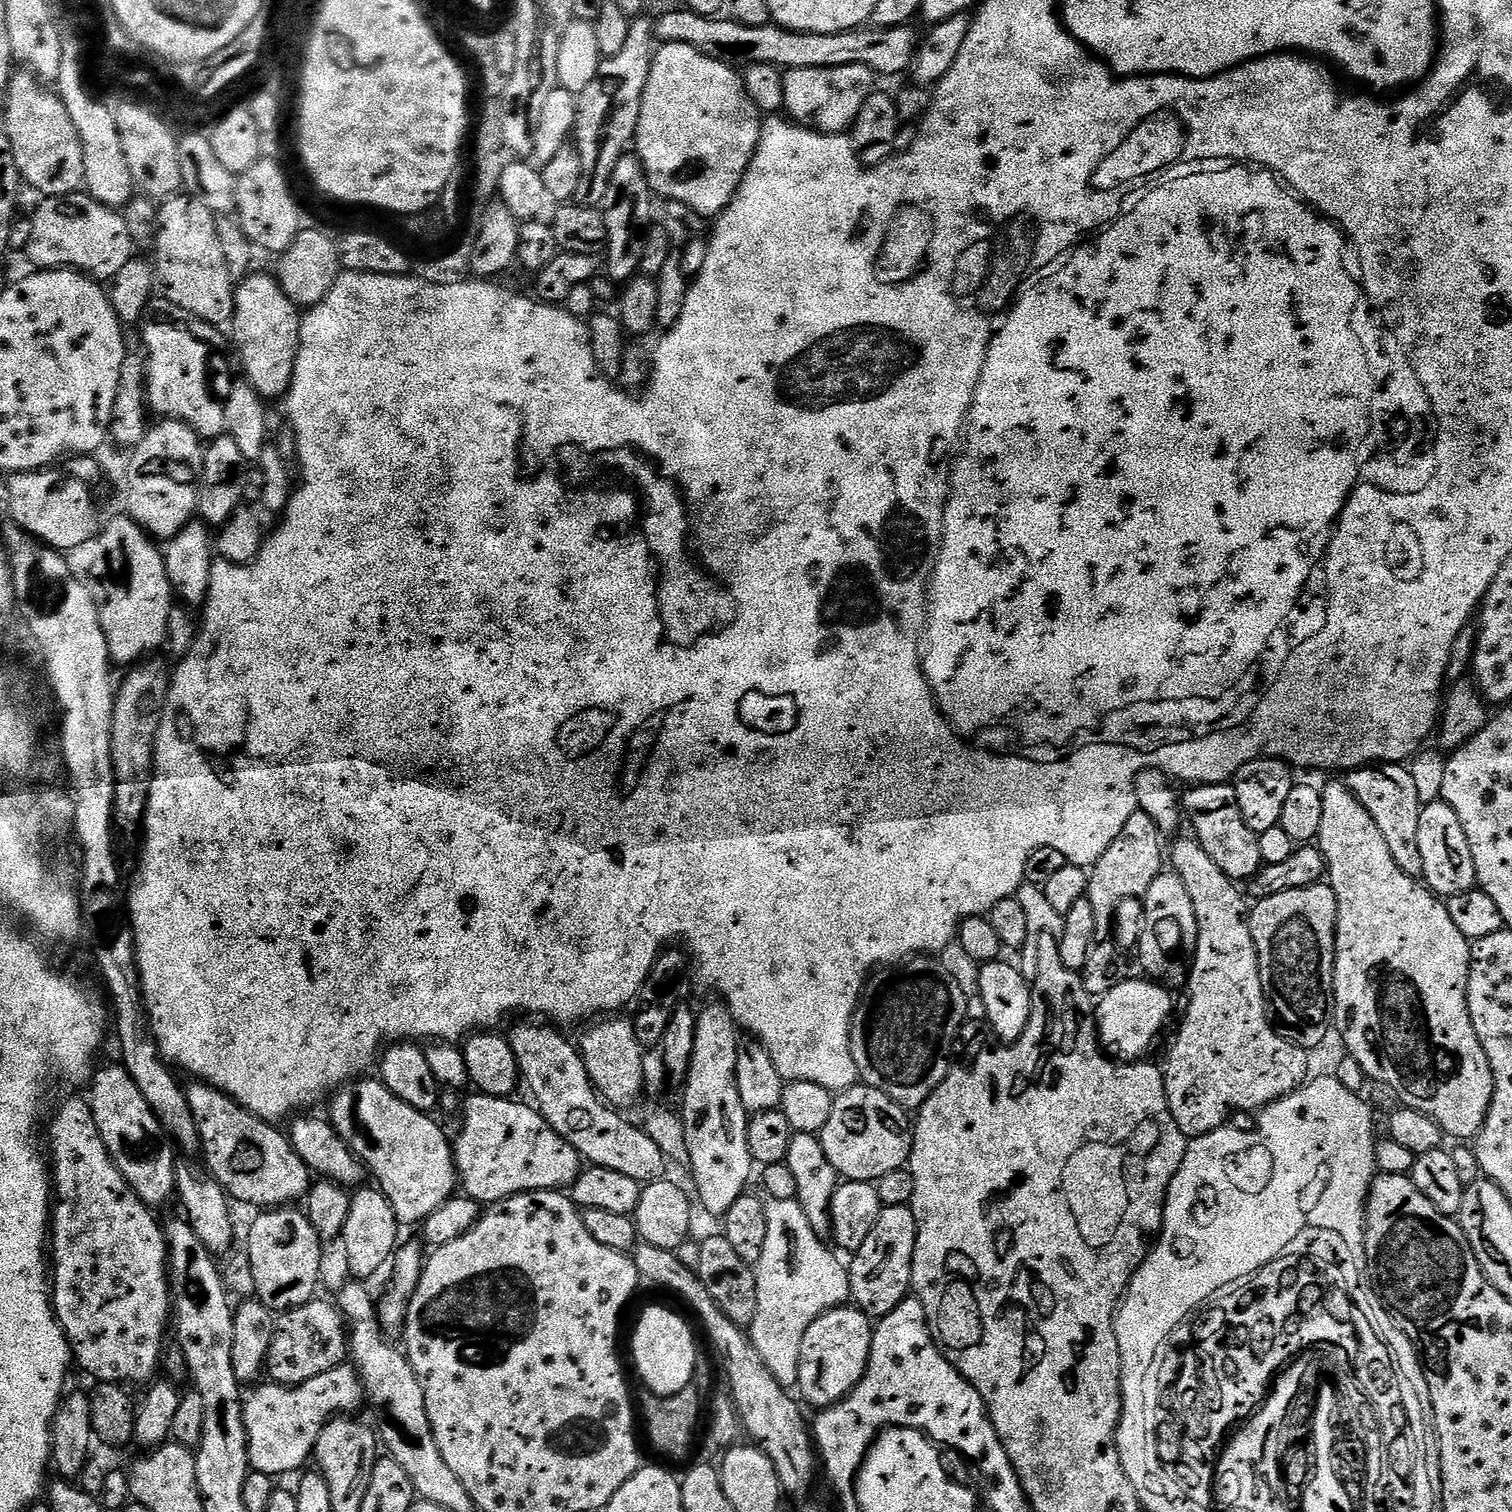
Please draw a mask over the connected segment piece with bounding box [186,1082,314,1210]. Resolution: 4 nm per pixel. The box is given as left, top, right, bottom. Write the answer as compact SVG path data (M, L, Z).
M192 1082L192 1085L187 1085L186 1095L188 1098L188 1105L190 1106L190 1114L194 1114L194 1126L198 1126L198 1134L200 1135L199 1151L201 1153L204 1152L204 1160L208 1163L208 1166L206 1166L207 1171L210 1173L211 1177L224 1188L224 1191L227 1192L228 1196L231 1197L233 1201L241 1200L244 1204L253 1204L256 1210L275 1210L277 1208L295 1205L297 1203L295 1200L303 1201L305 1197L307 1197L308 1190L314 1183L313 1173L308 1171L306 1162L302 1162L302 1158L298 1158L298 1154L294 1150L291 1140L288 1139L283 1131L279 1132L279 1130L276 1129L279 1127L277 1127L275 1123L267 1120L260 1120L254 1114L247 1112L237 1100L230 1099L226 1093L219 1092L216 1088L211 1088L209 1084Z

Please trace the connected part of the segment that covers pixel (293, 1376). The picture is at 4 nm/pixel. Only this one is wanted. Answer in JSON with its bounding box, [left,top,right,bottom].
[266,1298,349,1386]

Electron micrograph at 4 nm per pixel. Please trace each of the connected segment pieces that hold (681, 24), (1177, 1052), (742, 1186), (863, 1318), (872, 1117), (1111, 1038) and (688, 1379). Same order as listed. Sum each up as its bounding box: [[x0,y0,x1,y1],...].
[[654,10,919,77],[1162,834,1310,1138],[682,1003,754,1218],[795,1306,873,1410],[818,1084,914,1183],[1094,978,1172,1063],[632,1308,696,1396]]

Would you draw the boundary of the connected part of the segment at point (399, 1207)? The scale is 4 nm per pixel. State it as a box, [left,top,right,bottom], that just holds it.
[330,1078,458,1226]

